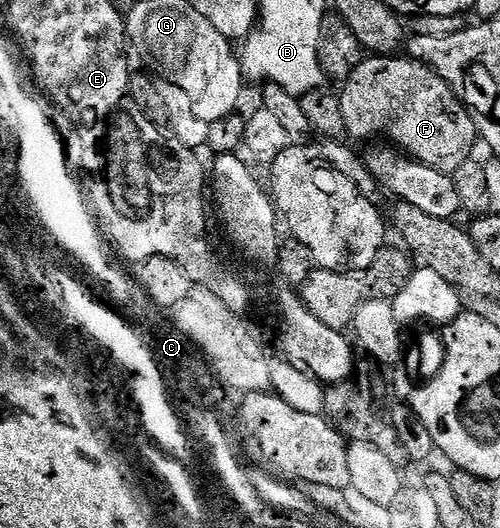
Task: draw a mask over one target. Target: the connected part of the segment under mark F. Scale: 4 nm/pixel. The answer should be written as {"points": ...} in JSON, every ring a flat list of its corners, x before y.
{"points":[[367,55,352,70,351,76,344,81,341,88,338,100,346,127,345,135,351,141,387,136,391,140,387,141,411,160,441,170,446,168,446,160,454,162,465,157,475,142,476,133,472,118,465,106,458,103,444,78,436,75,428,65,410,59,409,55]]}

